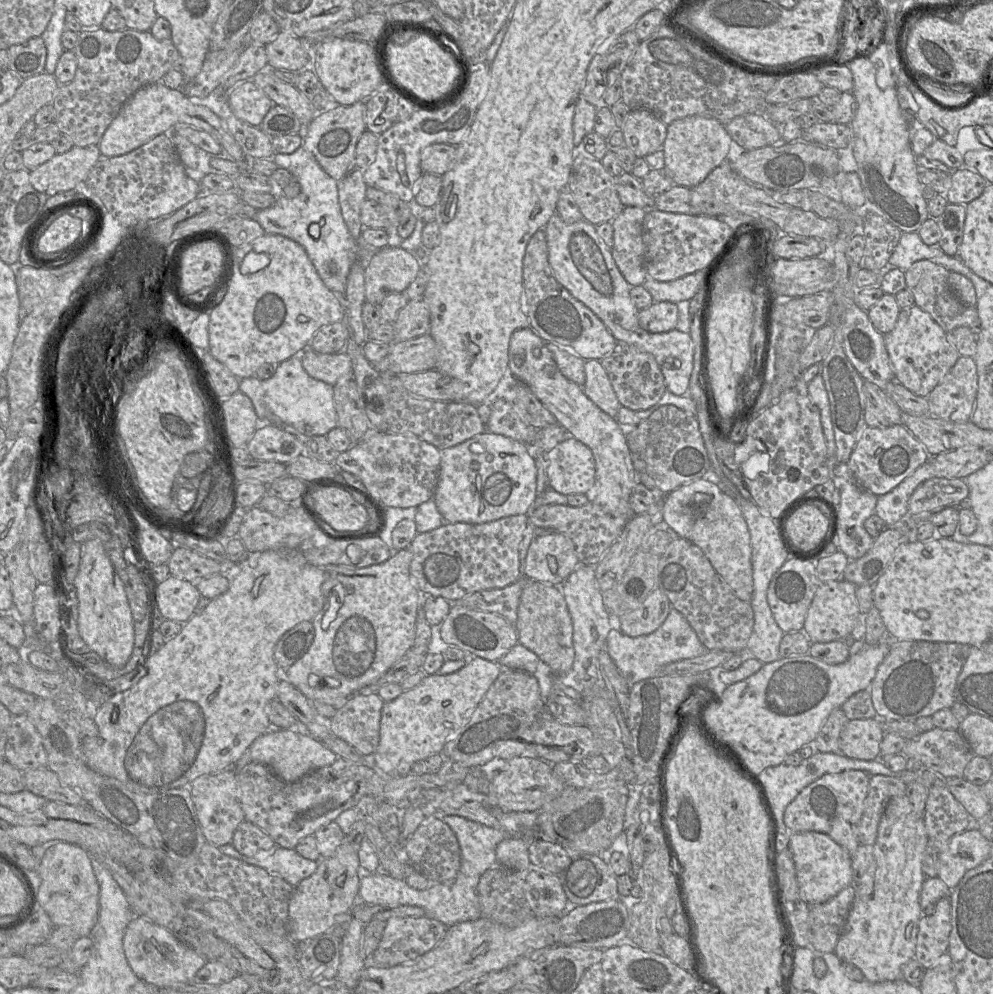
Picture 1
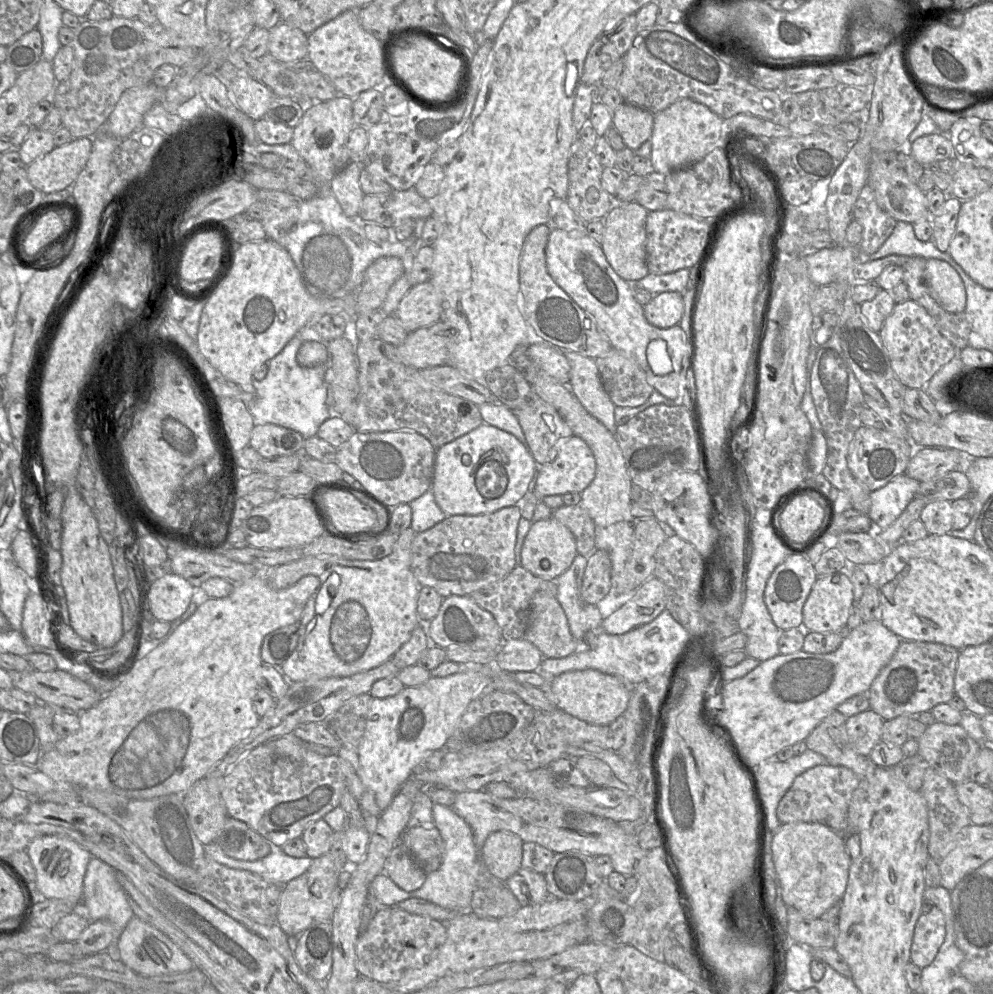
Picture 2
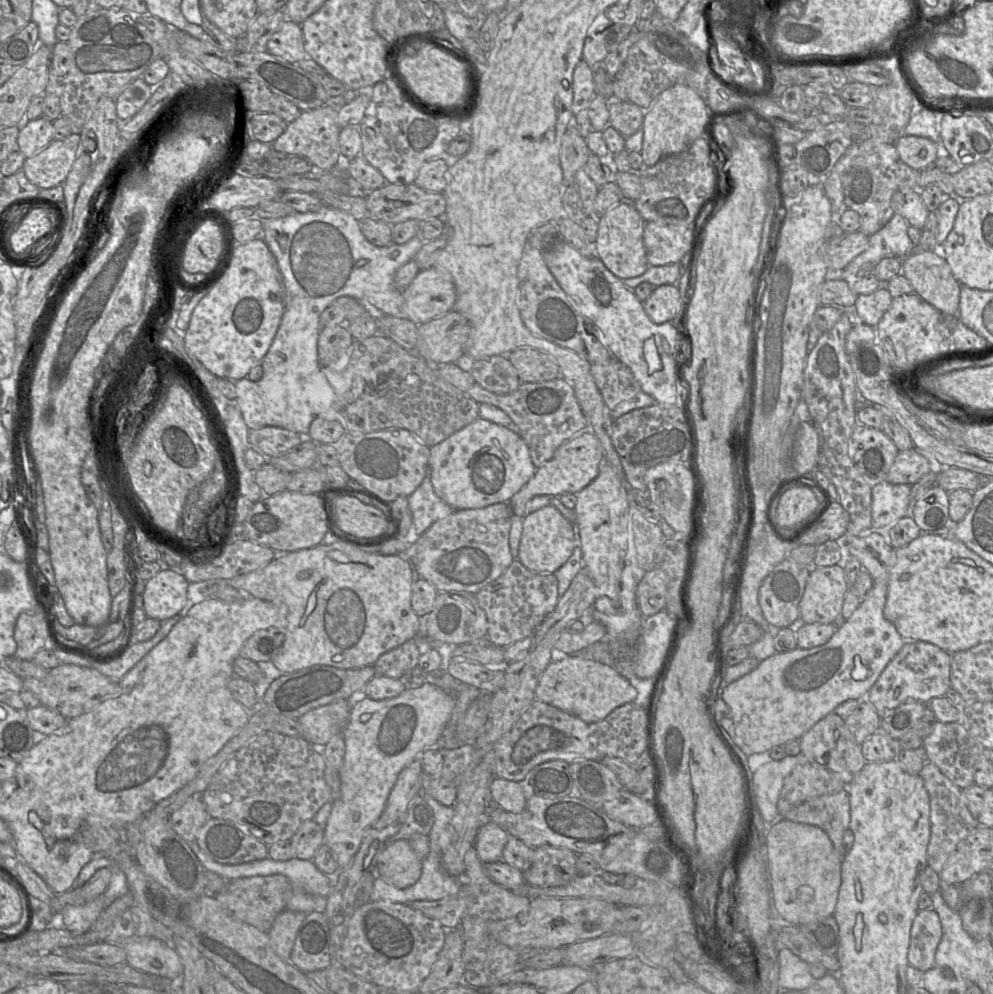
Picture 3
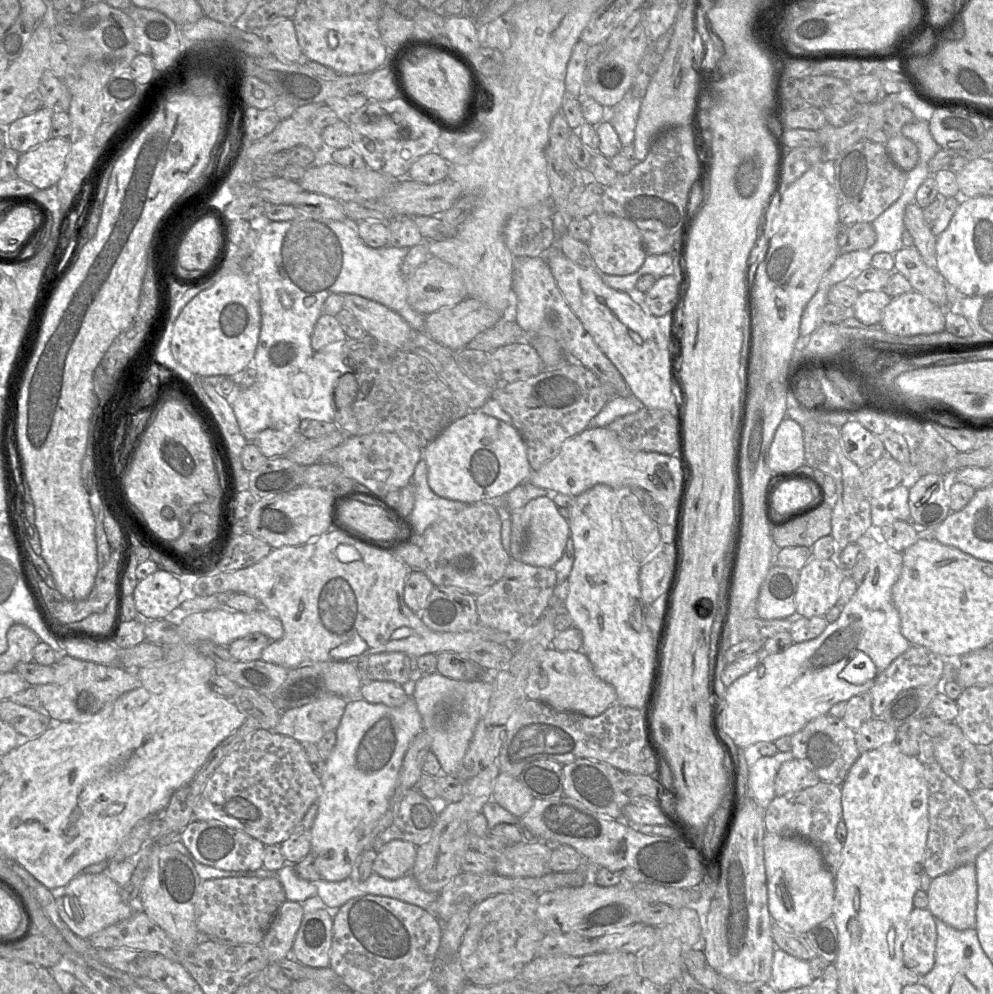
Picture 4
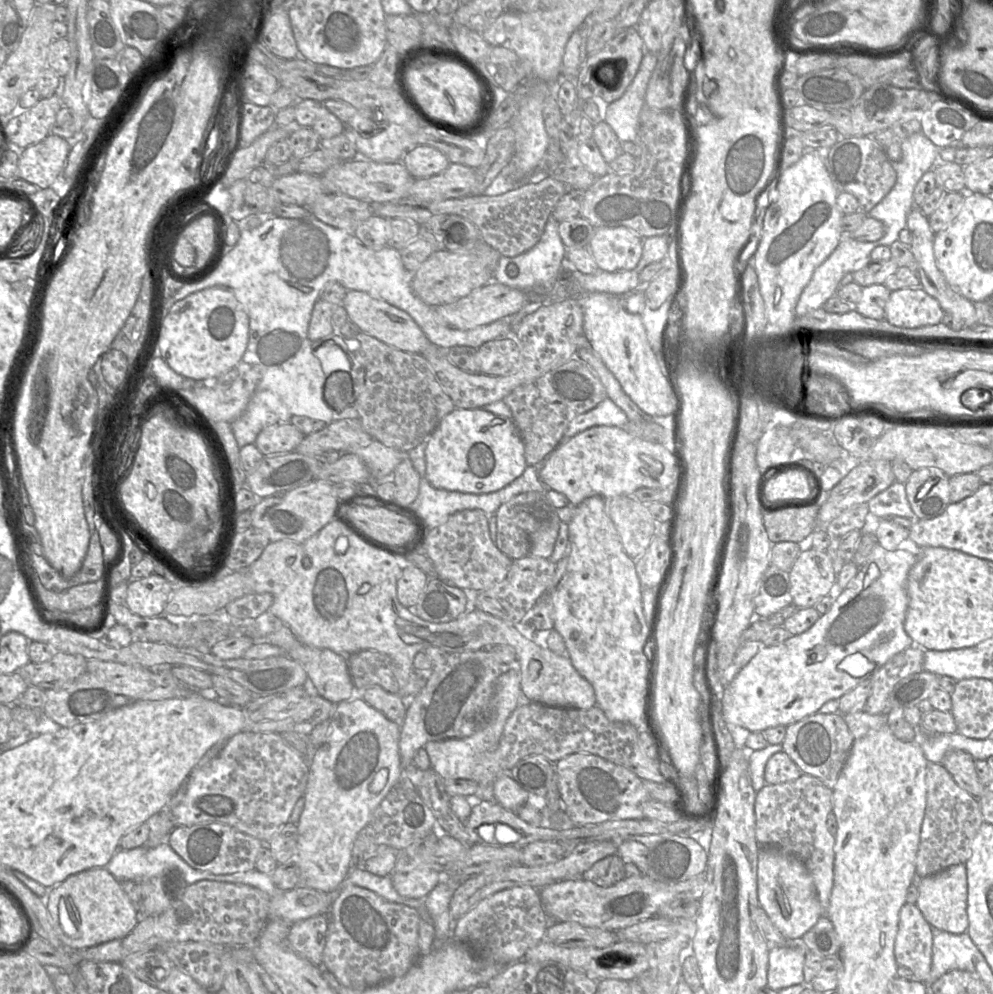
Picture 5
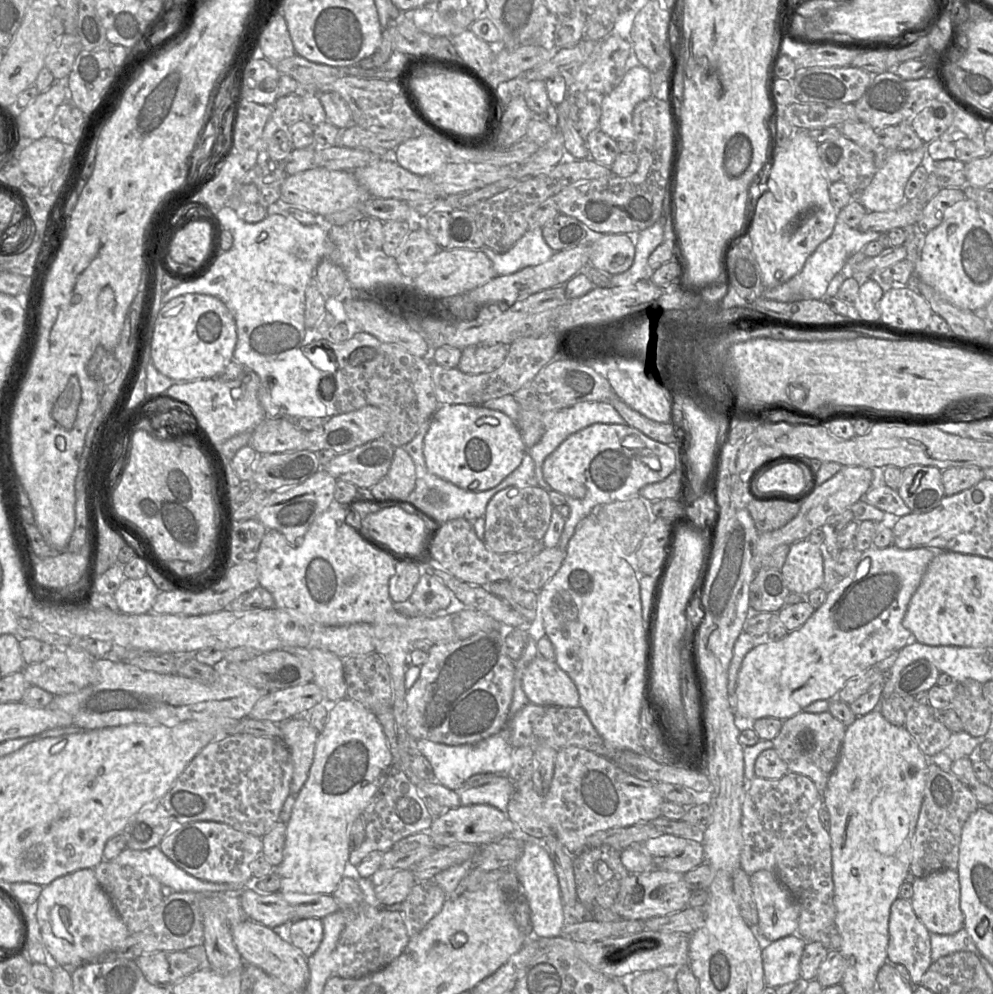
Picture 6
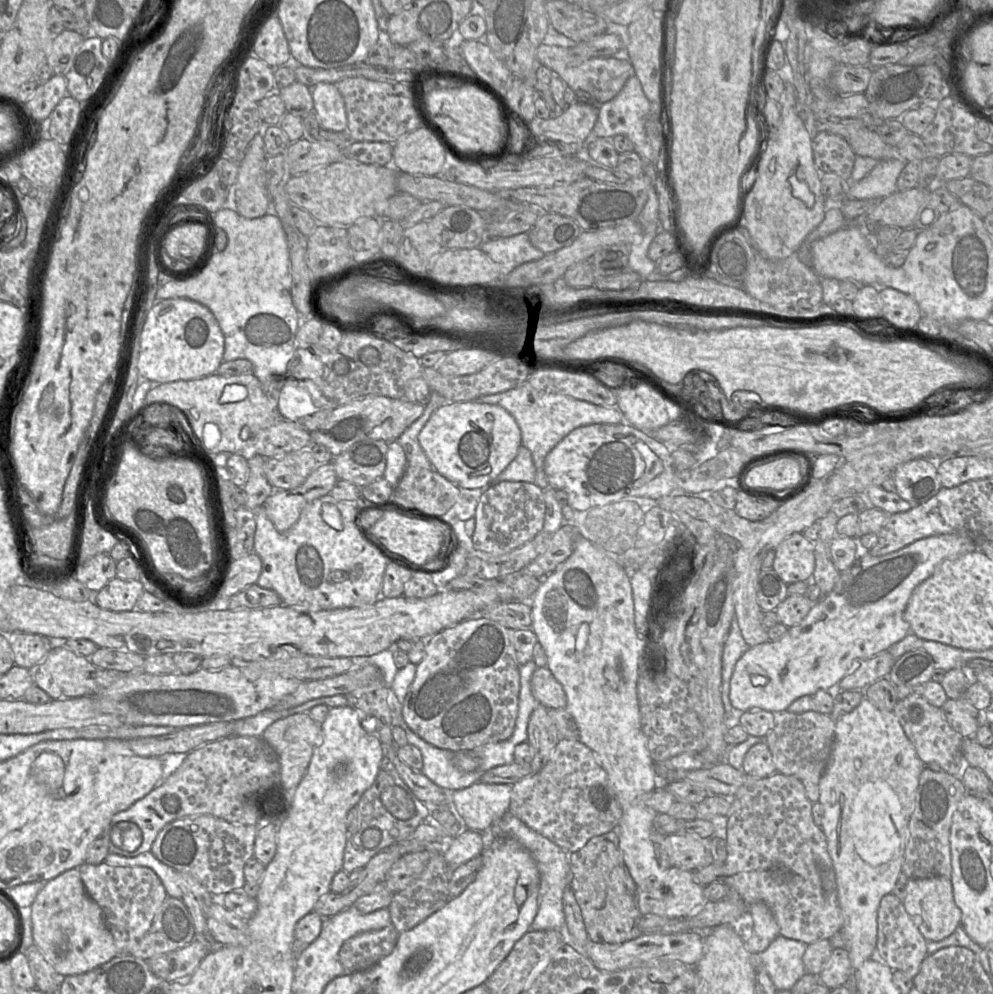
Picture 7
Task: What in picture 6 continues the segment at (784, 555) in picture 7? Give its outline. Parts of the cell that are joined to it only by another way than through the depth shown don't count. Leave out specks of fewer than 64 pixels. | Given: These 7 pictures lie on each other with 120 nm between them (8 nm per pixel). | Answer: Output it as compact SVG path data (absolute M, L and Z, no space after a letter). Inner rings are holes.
M808 539L790 546L780 570L790 592L808 595L821 588L824 581L823 557L819 545Z

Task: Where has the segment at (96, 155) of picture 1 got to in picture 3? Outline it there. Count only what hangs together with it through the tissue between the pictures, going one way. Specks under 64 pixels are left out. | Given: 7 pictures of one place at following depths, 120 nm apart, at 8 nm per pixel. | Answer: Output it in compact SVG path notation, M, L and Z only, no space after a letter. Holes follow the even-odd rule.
M79 132L61 140L53 139L46 147L25 159L22 171L39 189L63 185L75 161L79 142Z

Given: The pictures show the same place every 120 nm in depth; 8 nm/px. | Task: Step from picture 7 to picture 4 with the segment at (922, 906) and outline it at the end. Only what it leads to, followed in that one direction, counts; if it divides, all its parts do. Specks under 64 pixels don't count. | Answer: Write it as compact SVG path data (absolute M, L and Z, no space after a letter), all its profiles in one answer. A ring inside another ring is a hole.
M965 864L932 879L927 890L927 909L939 919L957 930L975 928L977 908L977 879L974 864Z

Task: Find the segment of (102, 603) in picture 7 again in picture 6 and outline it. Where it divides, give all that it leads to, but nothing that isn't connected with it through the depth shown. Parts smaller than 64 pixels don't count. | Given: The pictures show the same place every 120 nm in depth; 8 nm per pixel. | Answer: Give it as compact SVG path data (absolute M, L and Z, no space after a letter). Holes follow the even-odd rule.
M145 575L142 578L126 578L114 593L119 611L125 614L144 614L151 611L160 590L153 580Z

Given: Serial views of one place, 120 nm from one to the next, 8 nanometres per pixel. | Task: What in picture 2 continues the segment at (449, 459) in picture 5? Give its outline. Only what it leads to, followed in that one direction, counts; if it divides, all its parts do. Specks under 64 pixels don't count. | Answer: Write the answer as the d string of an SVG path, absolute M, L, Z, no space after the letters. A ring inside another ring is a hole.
M482 423L476 429L436 449L431 488L437 505L447 516L490 514L504 507L518 505L536 470L537 463L522 442L508 432Z

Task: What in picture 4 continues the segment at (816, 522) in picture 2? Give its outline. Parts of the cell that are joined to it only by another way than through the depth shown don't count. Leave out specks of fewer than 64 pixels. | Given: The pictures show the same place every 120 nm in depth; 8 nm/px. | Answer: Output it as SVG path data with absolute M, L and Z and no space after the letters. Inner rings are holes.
M798 480L780 485L772 498L773 508L781 518L790 518L808 509L814 502L809 485Z

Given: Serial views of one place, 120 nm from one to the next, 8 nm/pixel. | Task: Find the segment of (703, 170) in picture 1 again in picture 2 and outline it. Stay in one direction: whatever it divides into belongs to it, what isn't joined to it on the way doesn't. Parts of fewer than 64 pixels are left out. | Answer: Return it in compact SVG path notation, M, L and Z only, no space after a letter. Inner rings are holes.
M679 99L665 110L653 114L650 161L653 171L666 175L701 161L717 147L723 119L707 106L692 99Z

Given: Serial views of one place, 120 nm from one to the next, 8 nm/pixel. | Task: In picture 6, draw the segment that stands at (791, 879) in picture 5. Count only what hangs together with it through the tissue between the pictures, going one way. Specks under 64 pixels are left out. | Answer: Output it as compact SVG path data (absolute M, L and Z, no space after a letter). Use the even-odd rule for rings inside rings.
M759 870L749 879L759 914L759 934L770 942L797 934L800 908L777 876Z

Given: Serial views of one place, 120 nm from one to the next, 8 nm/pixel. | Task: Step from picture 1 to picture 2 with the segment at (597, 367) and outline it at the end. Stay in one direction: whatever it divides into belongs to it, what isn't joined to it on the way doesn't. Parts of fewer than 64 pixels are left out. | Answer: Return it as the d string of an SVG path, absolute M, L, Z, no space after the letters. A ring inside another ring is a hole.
M569 350L561 352L570 365L567 386L585 410L614 434L616 406L603 387L595 360Z

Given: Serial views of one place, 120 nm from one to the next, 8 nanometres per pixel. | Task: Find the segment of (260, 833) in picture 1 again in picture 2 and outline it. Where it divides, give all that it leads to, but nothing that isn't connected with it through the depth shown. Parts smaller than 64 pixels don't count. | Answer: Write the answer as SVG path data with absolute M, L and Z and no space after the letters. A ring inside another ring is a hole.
M228 816L215 841L228 857L254 861L267 856L273 846L245 822Z

